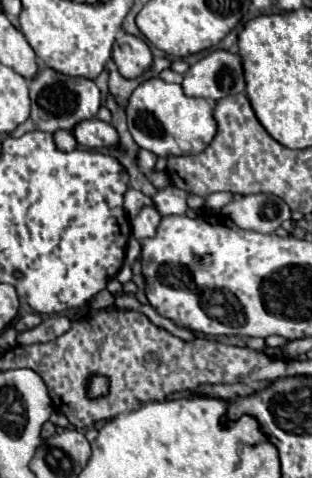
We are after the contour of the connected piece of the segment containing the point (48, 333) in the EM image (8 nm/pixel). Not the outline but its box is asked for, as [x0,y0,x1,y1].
[17,316,71,344]

